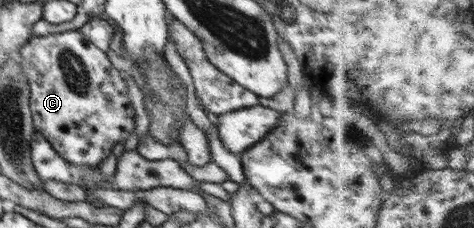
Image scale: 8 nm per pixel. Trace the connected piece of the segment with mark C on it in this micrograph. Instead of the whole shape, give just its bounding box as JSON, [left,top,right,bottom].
[18,30,136,167]

